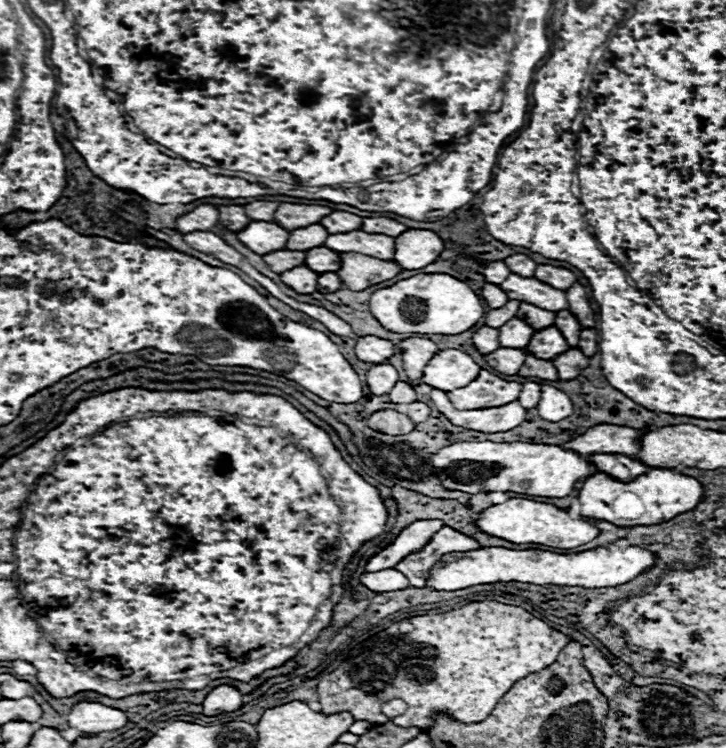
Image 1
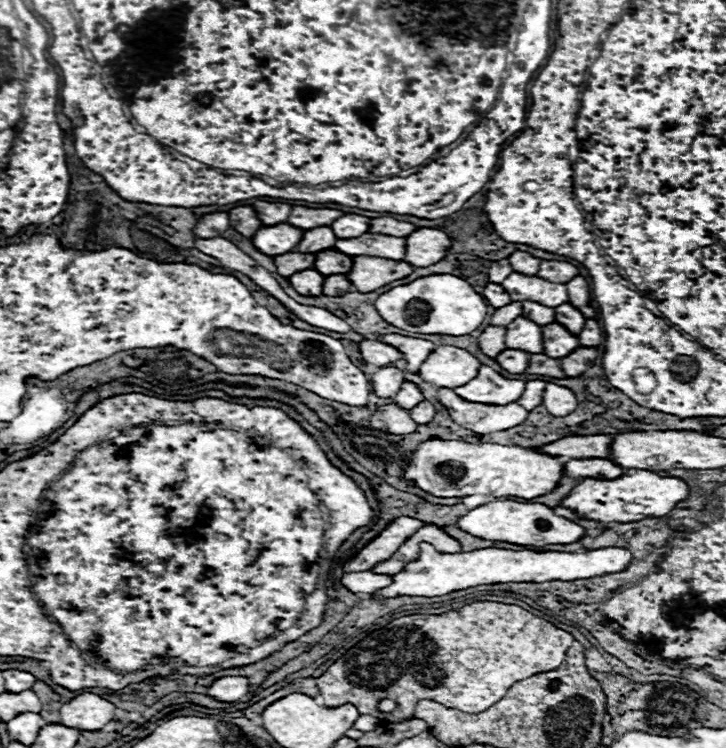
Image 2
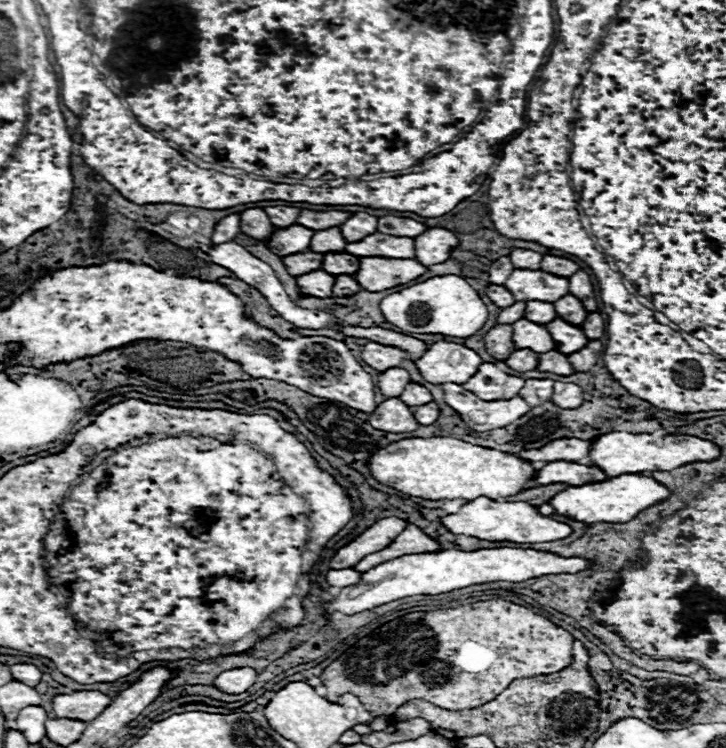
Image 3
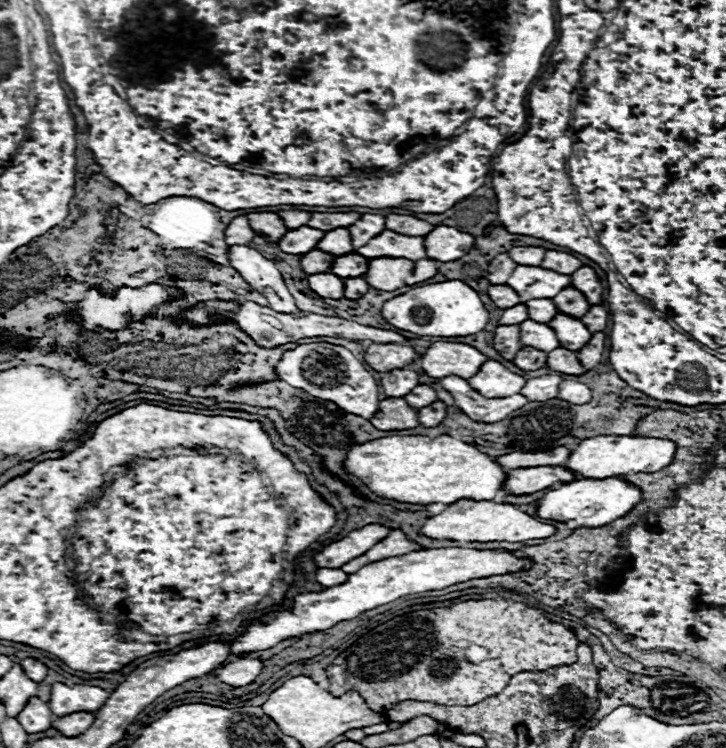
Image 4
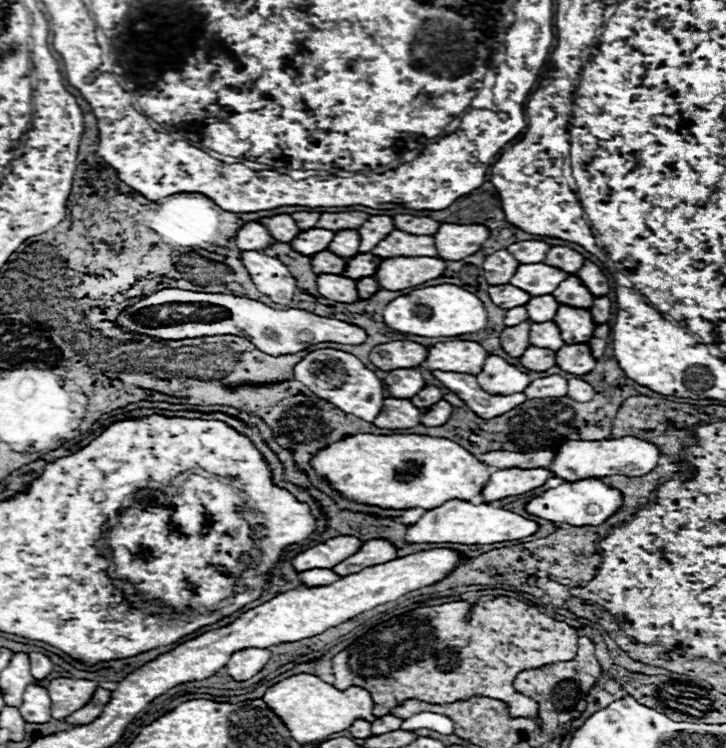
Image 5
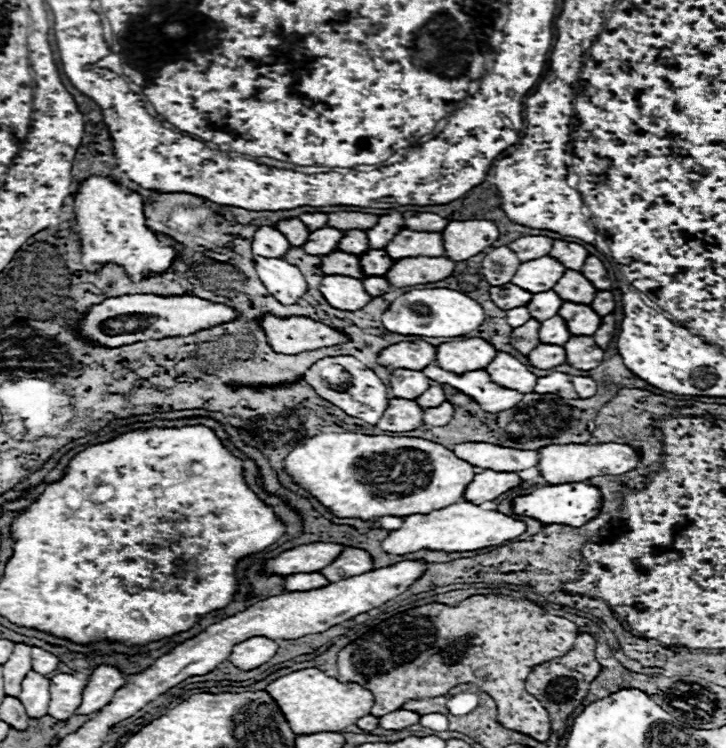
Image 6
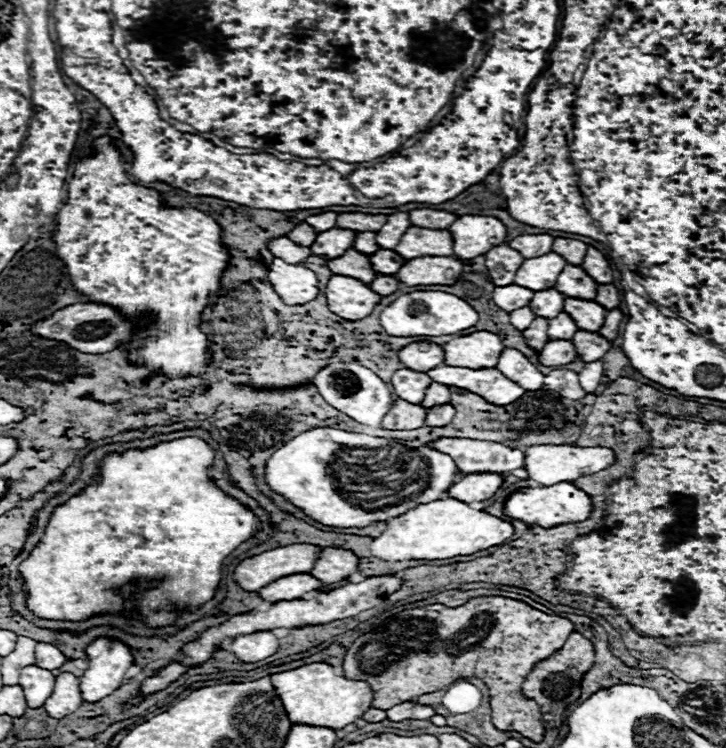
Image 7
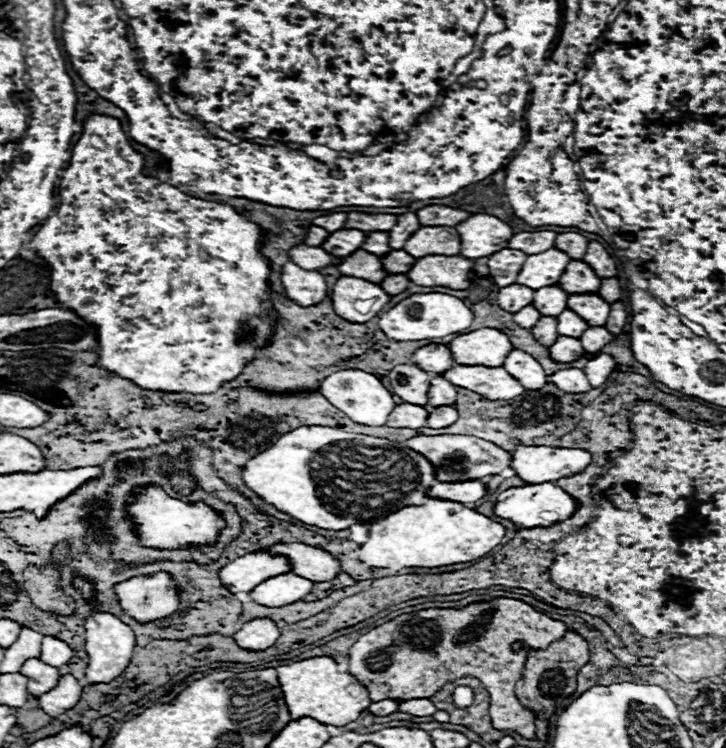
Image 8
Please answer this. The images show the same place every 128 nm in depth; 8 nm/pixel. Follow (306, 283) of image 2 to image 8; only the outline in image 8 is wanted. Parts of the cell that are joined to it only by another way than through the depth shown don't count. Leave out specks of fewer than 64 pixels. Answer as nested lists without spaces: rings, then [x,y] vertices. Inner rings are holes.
[[[340,276],[336,280],[330,298],[332,298],[332,304],[334,304],[334,312],[338,316],[342,316],[348,322],[360,322],[360,324],[374,318],[390,302],[390,296],[382,290],[380,284],[366,282],[362,278],[350,280],[350,276]],[[356,300],[374,300],[374,306],[368,314],[360,314],[354,308]]]

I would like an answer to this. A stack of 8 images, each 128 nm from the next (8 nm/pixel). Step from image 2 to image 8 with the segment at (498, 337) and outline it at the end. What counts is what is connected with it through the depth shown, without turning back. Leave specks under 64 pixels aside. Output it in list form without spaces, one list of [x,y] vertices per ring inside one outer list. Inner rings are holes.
[[[542,316],[538,320],[538,324],[534,324],[534,328],[530,328],[530,332],[544,346],[554,344],[554,340],[558,340],[558,336],[560,336],[558,334],[558,322],[554,316]]]

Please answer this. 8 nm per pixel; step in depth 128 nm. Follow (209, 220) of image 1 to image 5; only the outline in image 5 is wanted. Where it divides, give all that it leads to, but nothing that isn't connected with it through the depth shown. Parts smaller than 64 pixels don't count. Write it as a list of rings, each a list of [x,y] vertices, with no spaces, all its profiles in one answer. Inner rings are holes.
[[[248,222],[238,230],[236,244],[240,250],[256,250],[262,252],[276,244],[276,240],[270,236],[270,232],[260,222]]]

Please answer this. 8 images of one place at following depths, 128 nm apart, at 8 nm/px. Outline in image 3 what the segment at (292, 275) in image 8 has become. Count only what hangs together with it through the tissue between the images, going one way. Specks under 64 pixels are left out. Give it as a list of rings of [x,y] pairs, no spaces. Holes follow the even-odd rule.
[[[236,242],[216,244],[216,246],[212,246],[210,256],[212,256],[212,262],[214,262],[214,264],[228,268],[228,270],[234,272],[242,282],[246,282],[246,284],[250,284],[252,288],[256,288],[256,290],[268,300],[268,304],[270,304],[270,306],[272,306],[272,308],[274,308],[286,322],[294,324],[296,328],[312,328],[312,330],[320,330],[320,328],[330,328],[330,326],[334,324],[336,318],[330,316],[330,314],[326,314],[326,312],[316,312],[316,310],[306,310],[306,308],[296,306],[296,304],[290,300],[290,296],[286,294],[286,290],[284,290],[284,286],[280,284],[280,280],[276,278],[274,270],[272,270],[266,262],[262,262],[260,258],[252,256],[244,246],[236,244]]]

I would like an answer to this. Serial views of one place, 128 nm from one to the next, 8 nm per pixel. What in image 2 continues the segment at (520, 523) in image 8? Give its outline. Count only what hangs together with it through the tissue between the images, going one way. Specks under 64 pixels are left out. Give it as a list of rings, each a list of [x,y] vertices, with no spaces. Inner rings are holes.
[[[626,470],[620,478],[614,480],[584,480],[572,492],[562,500],[562,508],[572,508],[580,514],[580,518],[596,520],[602,524],[610,522],[632,522],[646,516],[666,516],[670,508],[674,508],[680,500],[688,496],[686,482],[680,478],[662,478],[654,472],[638,472],[638,470]],[[624,504],[640,504],[644,506],[644,514],[628,514],[622,510]]]

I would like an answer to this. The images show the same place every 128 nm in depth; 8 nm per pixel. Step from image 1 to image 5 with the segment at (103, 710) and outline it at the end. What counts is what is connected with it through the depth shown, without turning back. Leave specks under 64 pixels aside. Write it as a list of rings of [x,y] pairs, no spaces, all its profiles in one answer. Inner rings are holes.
[[[54,678],[48,684],[48,694],[52,700],[52,718],[62,720],[82,708],[94,694],[98,682],[74,680],[74,678]]]

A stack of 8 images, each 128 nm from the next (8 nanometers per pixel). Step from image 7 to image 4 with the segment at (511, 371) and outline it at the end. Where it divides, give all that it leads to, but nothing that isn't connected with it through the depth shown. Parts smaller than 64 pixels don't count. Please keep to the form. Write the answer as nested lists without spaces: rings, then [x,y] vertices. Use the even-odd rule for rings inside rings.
[[[486,360],[478,374],[474,374],[470,380],[470,386],[478,390],[482,396],[512,396],[514,392],[520,392],[526,384],[526,380],[514,372],[510,372],[506,366],[502,366],[496,360]]]

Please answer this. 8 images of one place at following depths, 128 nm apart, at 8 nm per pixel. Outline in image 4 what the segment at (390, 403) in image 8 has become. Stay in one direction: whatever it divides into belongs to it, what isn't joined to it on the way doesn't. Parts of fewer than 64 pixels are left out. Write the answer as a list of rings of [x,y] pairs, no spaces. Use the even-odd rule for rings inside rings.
[[[326,342],[298,346],[294,350],[284,352],[282,360],[276,366],[276,372],[278,372],[278,380],[284,380],[294,388],[302,388],[316,398],[330,400],[348,414],[356,414],[370,420],[374,412],[378,412],[380,400],[378,400],[376,380],[364,368],[364,364],[358,362],[354,354],[344,346],[326,344]]]

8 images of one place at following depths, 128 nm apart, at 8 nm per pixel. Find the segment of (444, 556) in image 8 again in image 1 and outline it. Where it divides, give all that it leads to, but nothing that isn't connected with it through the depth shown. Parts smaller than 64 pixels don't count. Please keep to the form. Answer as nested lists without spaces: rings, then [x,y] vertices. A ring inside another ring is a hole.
[[[510,498],[508,502],[486,508],[484,512],[478,514],[476,524],[478,528],[482,528],[482,532],[490,532],[490,536],[498,536],[514,544],[532,542],[532,544],[544,544],[544,546],[554,546],[554,548],[576,548],[580,544],[594,540],[600,534],[600,530],[592,522],[570,518],[566,510],[560,510],[552,504],[522,500],[522,498]]]

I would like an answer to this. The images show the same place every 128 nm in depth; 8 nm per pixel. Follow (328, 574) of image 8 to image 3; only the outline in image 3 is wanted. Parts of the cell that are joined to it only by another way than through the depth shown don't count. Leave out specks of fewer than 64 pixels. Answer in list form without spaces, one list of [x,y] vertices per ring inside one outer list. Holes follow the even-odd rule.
[[[408,524],[396,538],[390,546],[386,546],[384,550],[380,552],[374,552],[366,558],[362,558],[354,570],[358,572],[366,572],[382,562],[388,562],[388,560],[394,560],[394,558],[400,558],[404,554],[418,554],[418,552],[436,552],[438,550],[438,542],[432,540],[430,536],[426,536],[420,528],[414,528],[412,524]]]

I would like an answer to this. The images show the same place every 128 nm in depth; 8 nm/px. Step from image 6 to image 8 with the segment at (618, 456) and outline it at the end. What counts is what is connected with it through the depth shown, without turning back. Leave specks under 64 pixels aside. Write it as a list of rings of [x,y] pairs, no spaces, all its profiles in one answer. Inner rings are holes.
[[[518,446],[512,452],[510,468],[528,484],[556,482],[582,472],[590,464],[590,452],[576,448]]]

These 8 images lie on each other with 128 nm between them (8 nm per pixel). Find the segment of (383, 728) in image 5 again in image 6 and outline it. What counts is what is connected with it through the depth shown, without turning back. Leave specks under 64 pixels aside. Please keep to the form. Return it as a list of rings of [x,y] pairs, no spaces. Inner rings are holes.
[[[394,710],[390,714],[384,714],[380,718],[380,726],[382,728],[388,728],[388,730],[402,730],[410,724],[416,724],[420,722],[420,716],[416,712],[410,712],[410,710]]]

